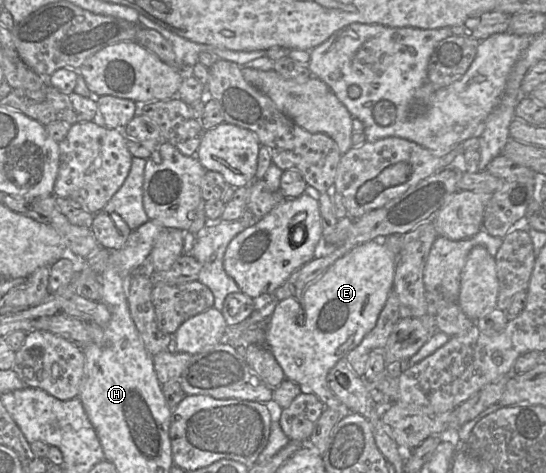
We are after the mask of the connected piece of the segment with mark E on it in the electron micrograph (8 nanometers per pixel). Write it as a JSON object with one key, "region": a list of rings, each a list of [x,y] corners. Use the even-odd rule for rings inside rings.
{"region":[[[382,240],[355,246],[300,295],[278,302],[270,317],[264,345],[282,368],[285,379],[298,384],[302,393],[313,392],[325,407],[339,410],[341,417],[351,412],[329,388],[327,374],[375,327],[393,290],[395,266],[396,256]],[[300,315],[304,318],[302,325],[296,321]]]}

